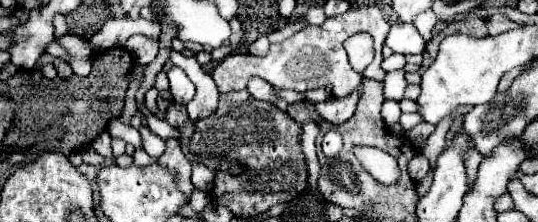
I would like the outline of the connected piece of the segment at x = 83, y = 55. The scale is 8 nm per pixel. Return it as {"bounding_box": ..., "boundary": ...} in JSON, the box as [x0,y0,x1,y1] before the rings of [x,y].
{"bounding_box":[57,35,91,77],"boundary":[[[65,35],[61,39],[57,39],[71,55],[73,55],[73,71],[81,73],[85,71],[85,77],[91,73],[91,63],[89,63],[89,55],[91,55],[91,45],[87,39],[75,37],[75,35]]]}

